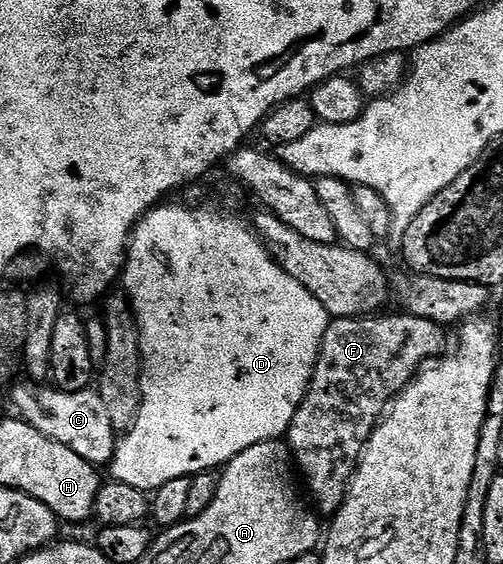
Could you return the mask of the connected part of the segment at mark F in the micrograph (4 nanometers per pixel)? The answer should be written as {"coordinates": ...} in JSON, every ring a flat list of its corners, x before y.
{"coordinates":[[406,312,387,313,332,321,319,349,311,387,285,435,294,465,303,473,320,515,334,516,343,509,355,467,389,403,420,370,444,353,444,327]]}

